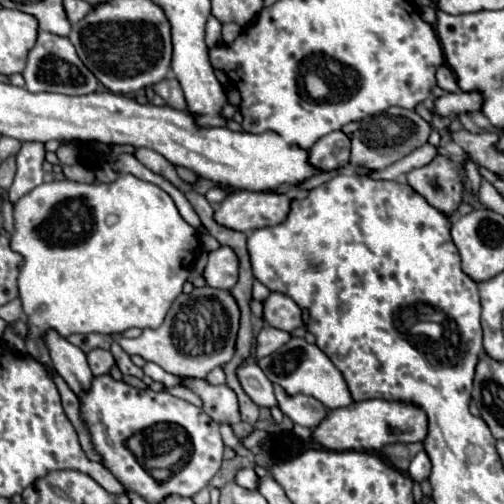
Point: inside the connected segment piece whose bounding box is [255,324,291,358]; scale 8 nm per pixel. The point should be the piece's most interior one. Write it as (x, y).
(270, 339)

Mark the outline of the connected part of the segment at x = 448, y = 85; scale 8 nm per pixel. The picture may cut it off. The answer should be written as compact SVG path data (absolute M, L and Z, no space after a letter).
M441 66L437 70L437 84L445 90L445 92L459 92L459 86L457 86L457 80L451 72L449 66Z

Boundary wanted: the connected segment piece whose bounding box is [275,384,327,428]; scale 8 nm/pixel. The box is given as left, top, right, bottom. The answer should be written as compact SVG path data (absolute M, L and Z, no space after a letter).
M279 384L275 386L275 396L277 396L277 404L281 408L281 412L285 416L289 416L295 424L313 428L317 426L323 418L325 418L325 406L313 398L313 396L305 396L305 394L287 394Z

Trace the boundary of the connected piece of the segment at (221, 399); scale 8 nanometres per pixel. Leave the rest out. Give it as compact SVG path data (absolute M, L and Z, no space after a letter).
M183 378L183 386L193 390L201 400L203 400L203 410L215 420L215 422L227 422L235 424L239 422L239 406L237 406L237 396L233 394L231 388L225 384L221 386L211 386L203 380L197 378Z

